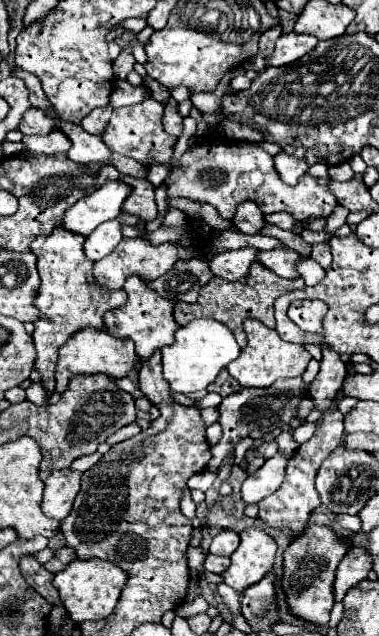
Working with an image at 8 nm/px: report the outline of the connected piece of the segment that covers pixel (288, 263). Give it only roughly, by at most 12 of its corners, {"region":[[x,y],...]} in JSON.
{"region":[[291,248],[259,252],[259,262],[283,278],[299,276],[303,256]]}

